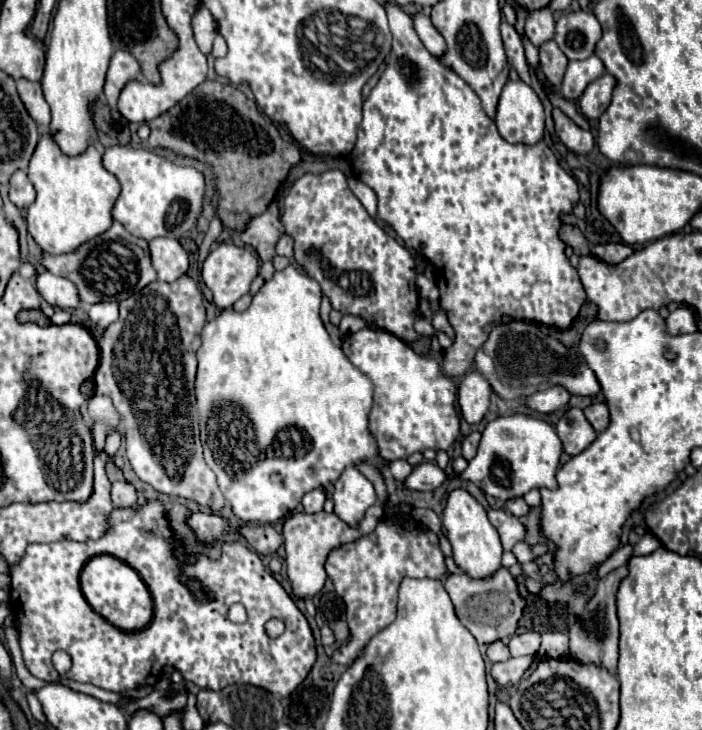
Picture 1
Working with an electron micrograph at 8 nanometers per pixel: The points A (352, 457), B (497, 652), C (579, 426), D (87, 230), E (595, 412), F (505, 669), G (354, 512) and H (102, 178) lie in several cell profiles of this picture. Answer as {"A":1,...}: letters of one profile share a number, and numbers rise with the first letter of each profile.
{"A":1,"B":2,"C":3,"D":4,"E":5,"F":6,"G":7,"H":4}

